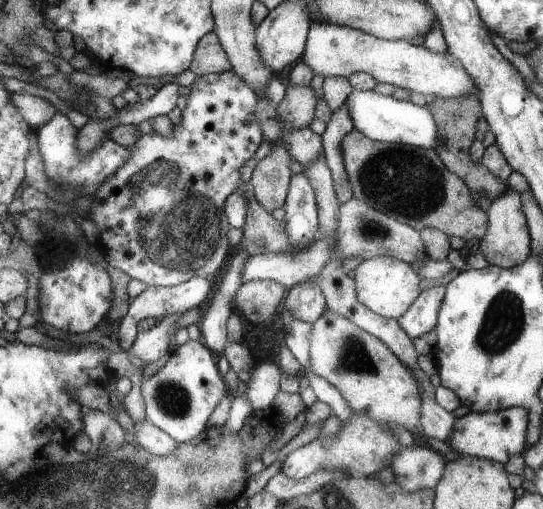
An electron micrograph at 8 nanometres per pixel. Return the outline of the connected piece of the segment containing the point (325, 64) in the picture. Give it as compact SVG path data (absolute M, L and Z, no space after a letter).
M314 22L307 36L306 52L299 63L304 63L314 71L314 74L323 76L343 76L348 78L352 73L365 72L371 75L379 84L387 84L394 88L404 88L412 93L419 93L426 99L441 98L452 100L453 98L468 98L475 96L479 99L479 87L469 74L469 71L456 61L448 57L448 53L433 52L424 46L410 45L405 40L384 40L376 38L368 33L363 33L350 27L328 24L325 22Z

